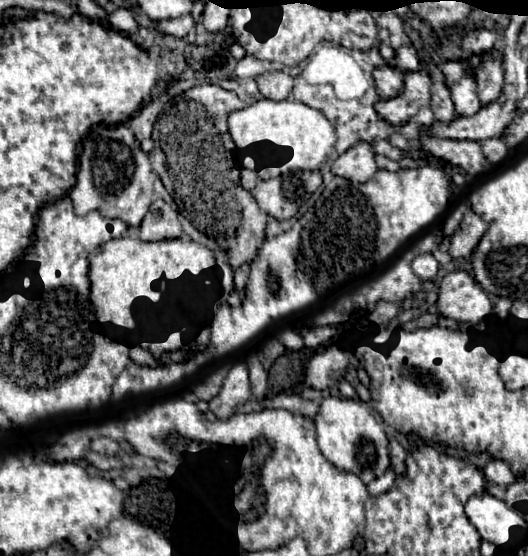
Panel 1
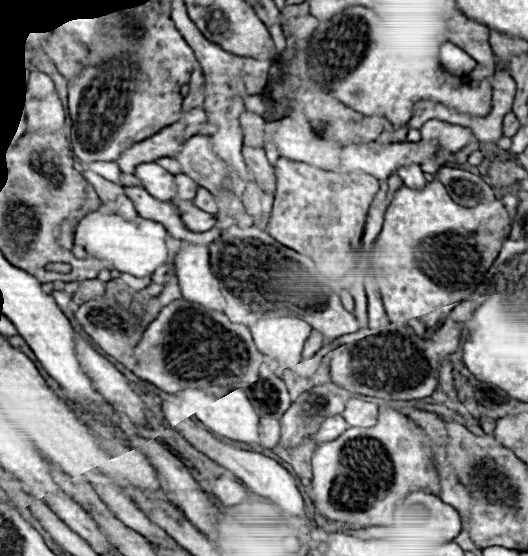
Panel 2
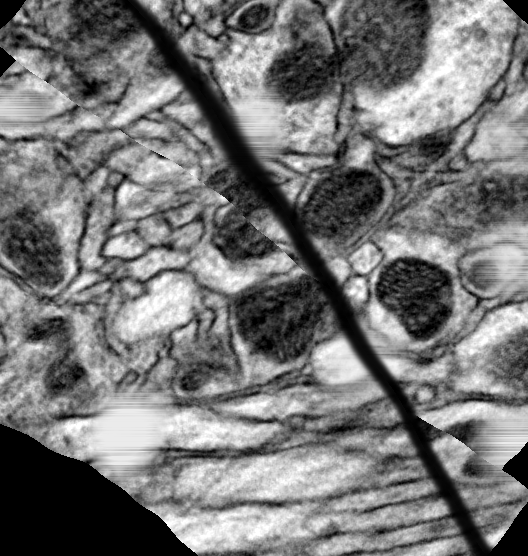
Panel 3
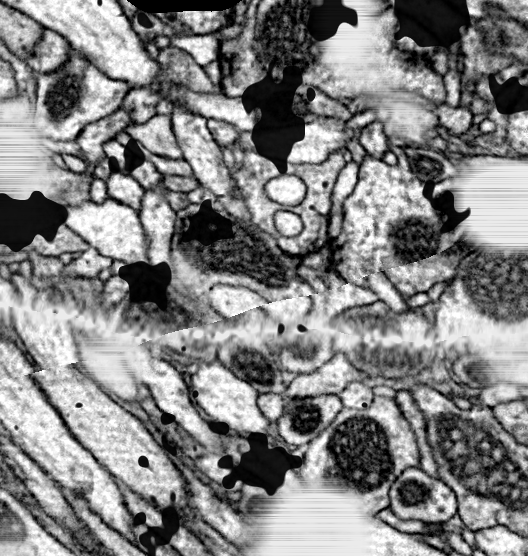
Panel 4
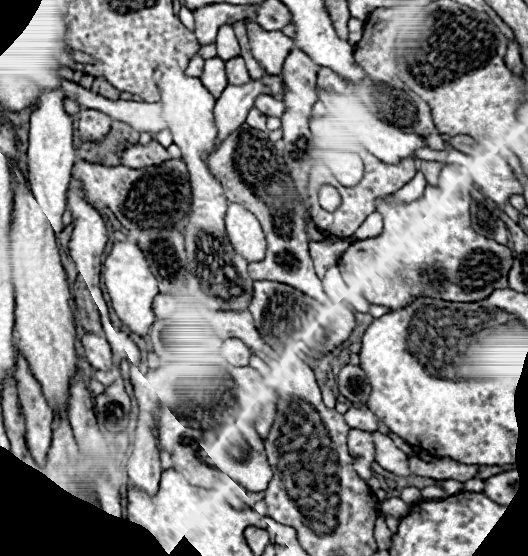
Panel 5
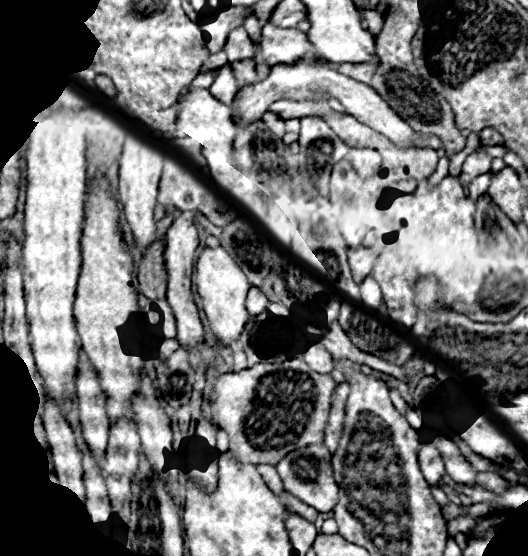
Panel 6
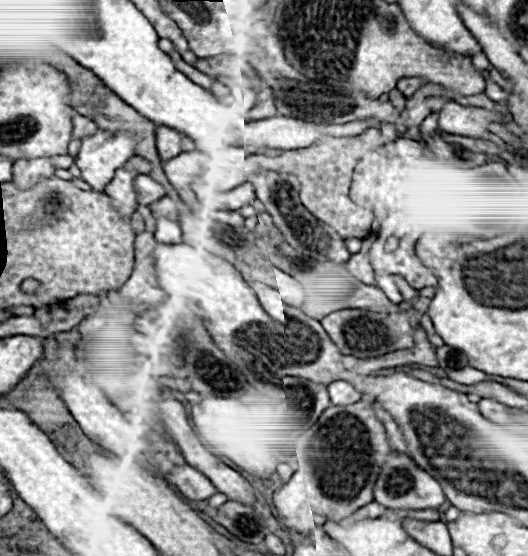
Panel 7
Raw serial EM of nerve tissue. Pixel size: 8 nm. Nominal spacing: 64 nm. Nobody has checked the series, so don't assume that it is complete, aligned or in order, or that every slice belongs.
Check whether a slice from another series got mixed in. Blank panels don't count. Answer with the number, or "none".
1

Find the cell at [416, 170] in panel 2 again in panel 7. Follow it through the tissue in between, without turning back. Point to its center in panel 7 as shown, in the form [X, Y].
[418, 108]

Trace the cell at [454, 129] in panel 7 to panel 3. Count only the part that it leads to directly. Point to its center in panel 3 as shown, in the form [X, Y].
[203, 1]

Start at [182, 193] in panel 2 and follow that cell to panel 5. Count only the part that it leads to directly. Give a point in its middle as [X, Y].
[238, 76]

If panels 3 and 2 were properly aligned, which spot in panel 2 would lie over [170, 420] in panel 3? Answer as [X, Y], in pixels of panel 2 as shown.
[51, 325]

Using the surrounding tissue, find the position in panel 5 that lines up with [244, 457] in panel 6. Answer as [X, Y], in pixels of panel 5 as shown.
[187, 478]

